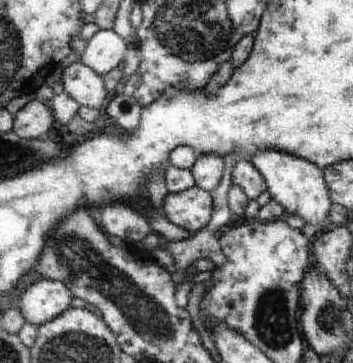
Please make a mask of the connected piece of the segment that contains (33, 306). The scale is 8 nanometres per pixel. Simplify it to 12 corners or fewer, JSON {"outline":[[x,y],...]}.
{"outline":[[42,279],[27,287],[18,308],[37,327],[71,308],[63,282]]}

